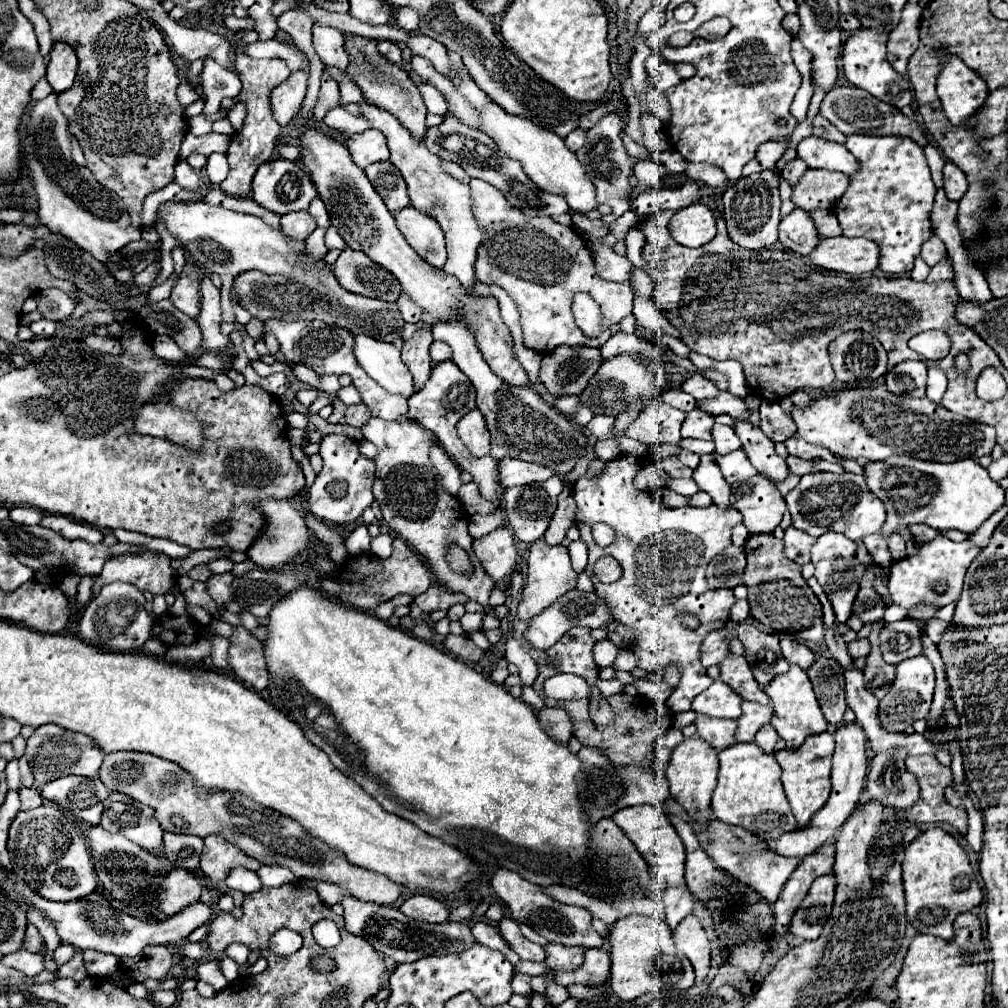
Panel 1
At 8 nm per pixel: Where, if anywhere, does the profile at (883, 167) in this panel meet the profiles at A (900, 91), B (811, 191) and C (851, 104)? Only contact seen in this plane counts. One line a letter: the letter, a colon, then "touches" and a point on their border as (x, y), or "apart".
A: apart
B: touches (842, 193)
C: touches (887, 135)

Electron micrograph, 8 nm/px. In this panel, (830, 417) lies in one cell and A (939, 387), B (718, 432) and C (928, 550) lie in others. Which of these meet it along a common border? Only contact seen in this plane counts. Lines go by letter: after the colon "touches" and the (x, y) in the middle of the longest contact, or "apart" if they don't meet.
A: touches (932, 400)
B: apart
C: apart

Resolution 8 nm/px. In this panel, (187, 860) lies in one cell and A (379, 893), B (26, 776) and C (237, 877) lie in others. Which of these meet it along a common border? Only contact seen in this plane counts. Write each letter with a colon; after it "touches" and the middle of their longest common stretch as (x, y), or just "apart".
A: touches (184, 833)
B: apart
C: apart

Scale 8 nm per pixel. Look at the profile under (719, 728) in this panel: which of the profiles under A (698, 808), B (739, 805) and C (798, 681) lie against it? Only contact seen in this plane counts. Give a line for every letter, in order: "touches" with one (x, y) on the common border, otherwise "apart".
A: touches (707, 742)
B: touches (727, 747)
C: apart

